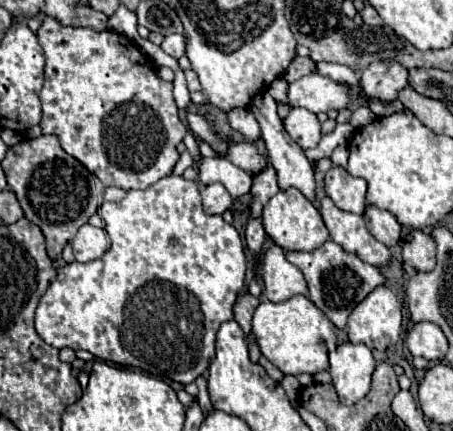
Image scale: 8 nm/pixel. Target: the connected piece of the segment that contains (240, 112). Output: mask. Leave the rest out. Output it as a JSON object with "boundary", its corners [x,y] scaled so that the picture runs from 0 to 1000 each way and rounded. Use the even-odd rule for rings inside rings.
{"boundary":[[[517,253],[517,258],[508,258],[503,262],[503,290],[517,304],[534,309],[547,327],[574,323],[574,290],[570,290],[561,262],[547,258],[547,253]]]}

